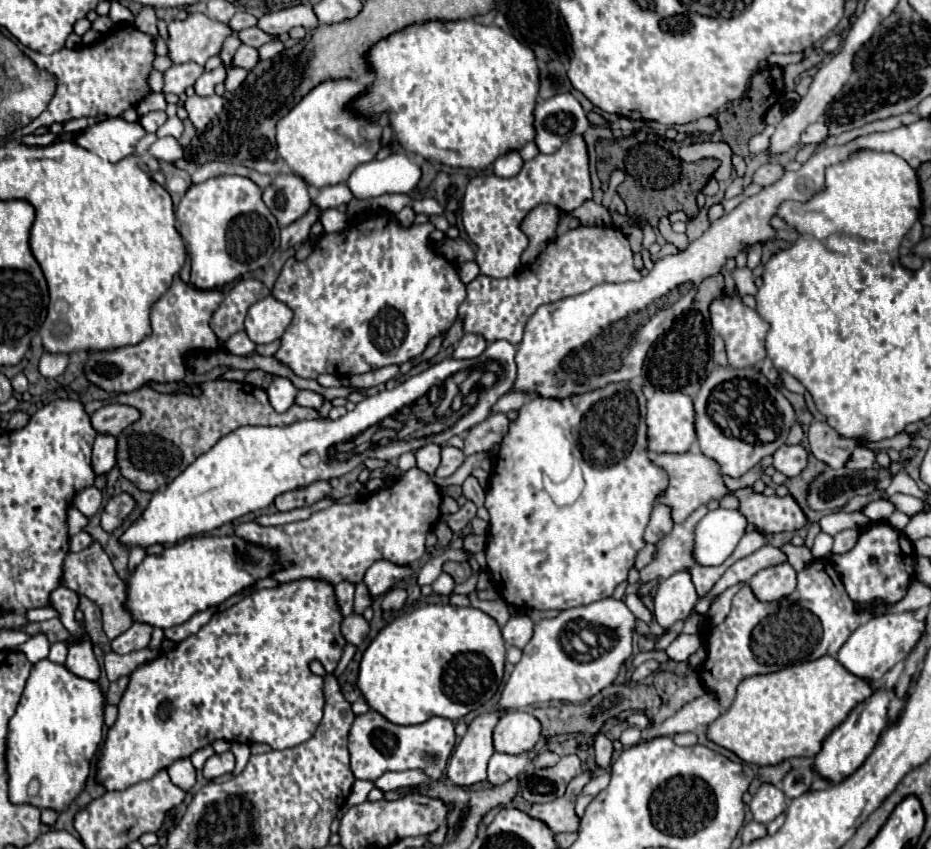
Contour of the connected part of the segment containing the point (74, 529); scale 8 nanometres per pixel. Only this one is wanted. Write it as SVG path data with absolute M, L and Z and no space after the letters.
M73 506L67 508L67 524L69 524L69 536L75 536L77 532L81 532L87 524L87 518Z

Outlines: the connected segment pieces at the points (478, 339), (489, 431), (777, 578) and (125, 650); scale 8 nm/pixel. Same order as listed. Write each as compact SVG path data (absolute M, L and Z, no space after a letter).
M463 334L459 344L455 346L455 358L477 358L487 348L487 340L481 334Z
M493 414L489 416L485 422L473 426L467 434L465 434L465 456L489 450L491 446L495 446L497 442L503 440L503 436L509 430L509 418L505 414Z
M789 562L763 568L749 580L751 590L763 602L785 598L787 594L791 594L791 590L795 590L795 584L795 570Z
M135 622L131 626L131 630L127 630L127 634L121 634L119 638L115 638L111 642L113 652L117 652L117 654L129 654L133 650L147 648L147 644L151 640L151 632L153 632L153 628L149 624Z

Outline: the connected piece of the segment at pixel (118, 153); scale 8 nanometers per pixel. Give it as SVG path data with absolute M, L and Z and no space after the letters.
M109 118L99 124L91 124L77 136L79 146L107 158L109 162L119 162L127 154L135 152L135 144L145 134L139 122L125 122L121 118Z

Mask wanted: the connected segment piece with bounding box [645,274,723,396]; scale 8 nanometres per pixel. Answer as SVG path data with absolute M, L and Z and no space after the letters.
M723 274L705 278L699 288L693 304L685 314L681 314L673 328L665 332L649 350L645 360L645 384L655 390L679 390L687 396L695 396L709 374L711 362L711 324L709 324L709 304L713 298L723 294Z

